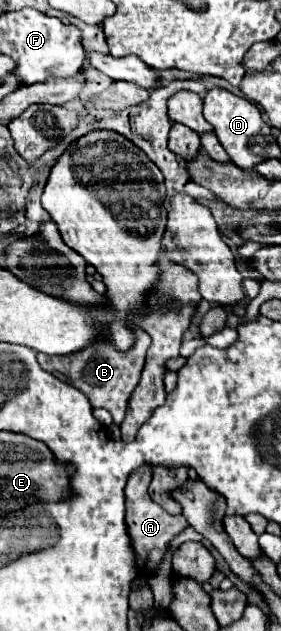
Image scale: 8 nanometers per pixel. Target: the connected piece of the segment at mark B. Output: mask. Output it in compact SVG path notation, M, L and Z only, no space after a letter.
M134 329L134 333L136 333L136 343L126 353L118 353L108 341L96 341L96 343L92 343L92 347L86 347L78 355L62 355L62 357L38 355L38 363L44 371L56 375L58 379L62 379L62 381L68 379L70 385L80 389L90 399L92 407L106 409L112 415L114 423L120 425L126 415L128 399L138 385L140 371L142 371L144 359L146 359L146 351L150 347L150 337L142 329Z

